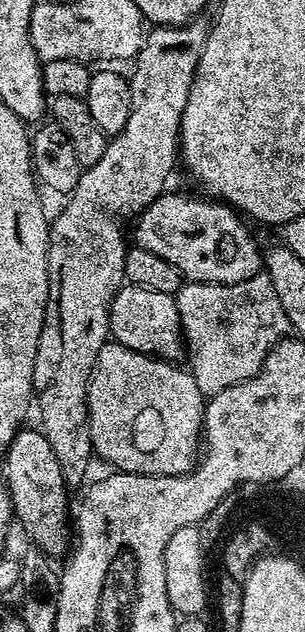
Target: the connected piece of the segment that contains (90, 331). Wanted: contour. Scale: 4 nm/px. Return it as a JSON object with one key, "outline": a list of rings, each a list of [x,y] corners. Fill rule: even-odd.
{"outline":[[[196,18],[189,24],[155,26],[146,33],[143,48],[133,61],[135,73],[130,73],[129,76],[133,102],[125,130],[110,137],[105,154],[101,154],[101,162],[91,168],[84,168],[74,192],[70,193],[68,200],[71,201],[53,216],[49,224],[49,294],[41,338],[37,342],[37,358],[33,362],[33,400],[41,406],[42,421],[45,424],[43,436],[49,446],[53,446],[53,454],[57,454],[57,466],[61,466],[63,471],[63,482],[71,490],[84,487],[87,467],[93,461],[91,431],[87,421],[87,385],[91,383],[91,371],[95,369],[99,352],[109,340],[111,299],[125,284],[123,271],[129,244],[128,241],[123,241],[123,232],[119,229],[119,220],[115,216],[138,217],[144,208],[164,195],[166,188],[163,187],[175,164],[177,168],[177,153],[181,148],[179,120],[183,117],[185,102],[189,98],[197,62],[201,62],[201,54],[205,50],[208,31],[208,21]]]}

